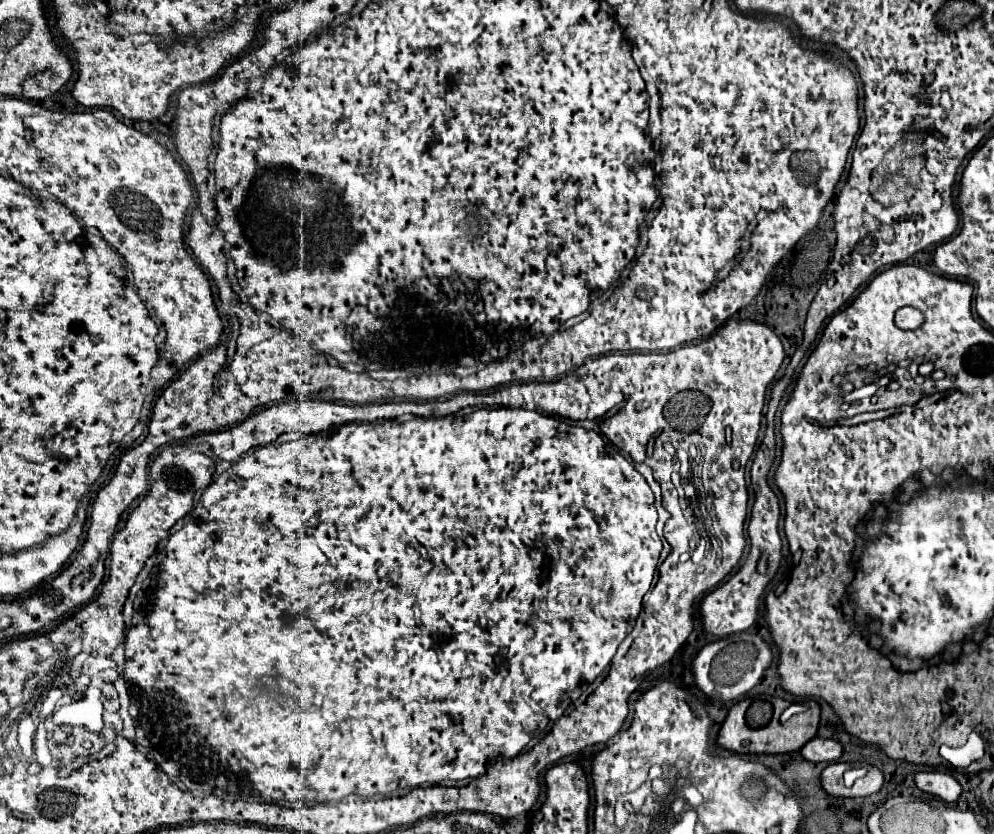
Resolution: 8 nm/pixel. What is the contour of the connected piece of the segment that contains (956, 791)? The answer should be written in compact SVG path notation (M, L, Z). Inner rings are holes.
M917 772L915 784L919 790L937 794L945 802L955 802L961 794L961 784L947 772Z

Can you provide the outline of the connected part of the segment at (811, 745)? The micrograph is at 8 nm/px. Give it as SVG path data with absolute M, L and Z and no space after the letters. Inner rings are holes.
M813 738L809 740L803 748L801 748L801 754L811 760L811 762L835 762L839 760L843 752L843 746L835 740L825 740L825 738Z

